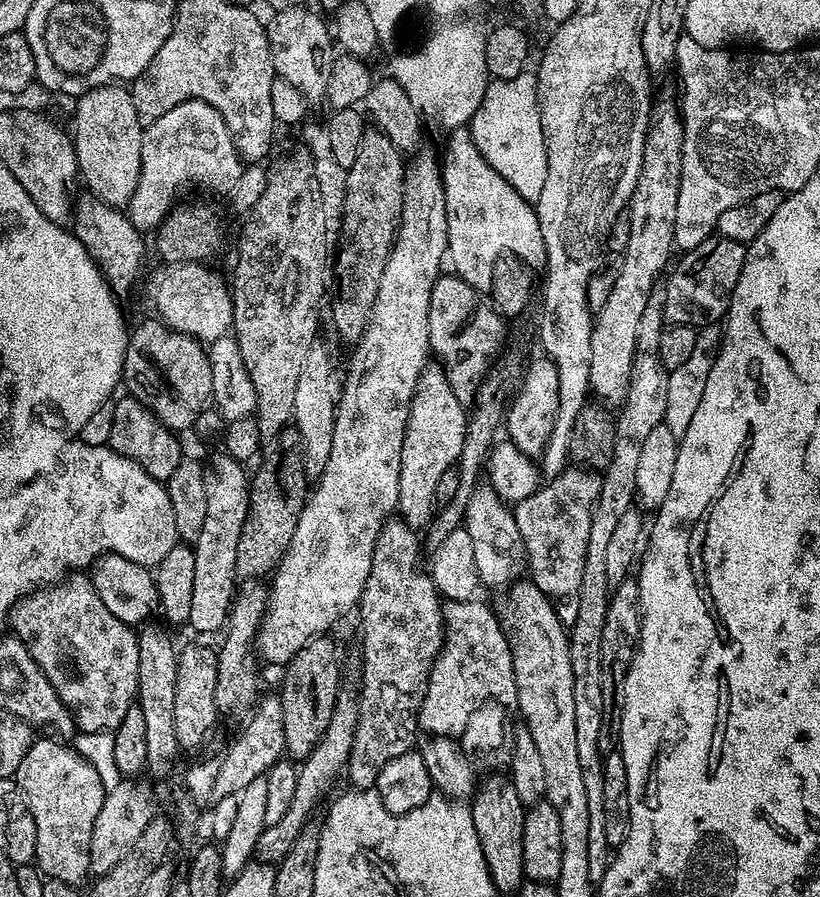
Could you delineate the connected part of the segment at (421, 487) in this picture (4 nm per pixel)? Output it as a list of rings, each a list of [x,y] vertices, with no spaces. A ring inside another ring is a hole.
[[[429,363],[418,378],[408,415],[408,429],[402,442],[402,462],[398,474],[398,516],[413,530],[427,529],[432,523],[438,508],[438,481],[442,474],[446,474],[446,470],[450,470],[457,463],[468,431],[469,413],[466,408],[464,412],[463,406],[460,405],[461,397],[454,394],[443,367],[435,363]]]

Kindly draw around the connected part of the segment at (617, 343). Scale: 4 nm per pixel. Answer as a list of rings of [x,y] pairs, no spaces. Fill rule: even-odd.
[[[664,96],[655,101],[652,106],[652,119],[648,122],[648,133],[644,139],[644,153],[642,154],[642,166],[638,174],[638,182],[632,191],[632,197],[628,200],[628,207],[626,209],[626,220],[628,216],[628,245],[624,248],[624,261],[620,264],[620,272],[615,273],[616,281],[610,290],[610,298],[602,306],[602,310],[595,313],[594,323],[592,325],[592,337],[590,338],[590,368],[588,387],[591,395],[596,396],[600,400],[605,400],[613,410],[619,410],[624,407],[624,399],[628,396],[628,387],[630,386],[630,374],[632,373],[632,363],[634,362],[634,354],[636,353],[636,343],[638,342],[638,322],[642,322],[642,313],[646,310],[646,302],[650,302],[650,294],[658,286],[656,280],[665,275],[666,269],[669,267],[670,261],[673,259],[674,245],[672,239],[674,238],[674,218],[678,214],[678,186],[680,185],[680,175],[682,174],[682,142],[684,141],[684,122],[680,119],[680,110],[675,99],[672,100],[668,96]]]

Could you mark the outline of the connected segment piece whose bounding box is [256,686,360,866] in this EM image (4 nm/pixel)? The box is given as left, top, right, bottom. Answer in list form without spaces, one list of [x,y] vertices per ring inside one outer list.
[[[341,687],[338,698],[334,702],[334,714],[330,714],[330,724],[326,726],[326,732],[314,746],[312,753],[299,765],[297,774],[297,790],[294,792],[294,798],[291,799],[290,808],[286,811],[285,817],[274,825],[265,826],[262,834],[258,838],[256,847],[256,856],[263,863],[273,866],[279,864],[281,858],[294,846],[298,834],[313,819],[312,811],[325,803],[324,795],[336,784],[336,779],[345,775],[350,750],[354,746],[354,730],[358,726],[358,710],[360,701],[355,687]]]

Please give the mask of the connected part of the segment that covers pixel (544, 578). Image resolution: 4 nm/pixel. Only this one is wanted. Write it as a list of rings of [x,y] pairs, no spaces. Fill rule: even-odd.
[[[568,466],[556,477],[541,483],[529,497],[514,504],[527,571],[533,572],[531,575],[535,583],[553,602],[571,601],[582,586],[582,570],[586,570],[586,545],[590,543],[590,522],[600,496],[601,479],[601,475],[591,468]]]

